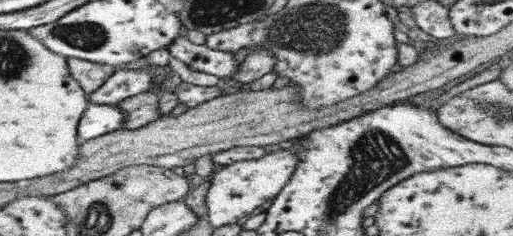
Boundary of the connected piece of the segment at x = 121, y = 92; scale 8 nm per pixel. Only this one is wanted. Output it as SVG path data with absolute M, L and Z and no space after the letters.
M166 49L149 53L148 66L136 70L120 70L113 74L94 92L86 97L90 104L114 105L138 93L145 93L150 86L156 86L168 65L169 53Z

